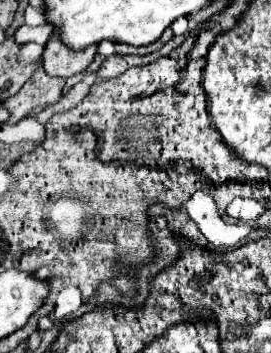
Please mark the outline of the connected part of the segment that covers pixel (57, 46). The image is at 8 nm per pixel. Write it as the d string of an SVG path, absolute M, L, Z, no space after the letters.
M53 35L47 41L45 53L43 53L43 67L49 75L67 79L75 73L83 73L93 63L95 53L97 53L97 45L89 45L81 51L73 51L73 49L67 49L61 37Z

